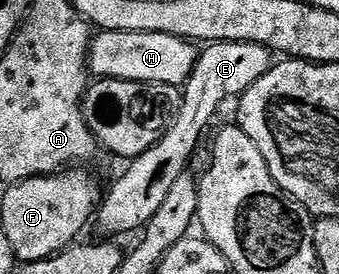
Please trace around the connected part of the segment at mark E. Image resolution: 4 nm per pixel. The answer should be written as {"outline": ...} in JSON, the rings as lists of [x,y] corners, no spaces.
{"outline":[[[221,40],[209,43],[208,48],[199,53],[196,65],[190,78],[182,85],[182,99],[176,113],[176,119],[166,130],[166,134],[150,150],[141,156],[135,157],[132,164],[112,184],[112,189],[107,189],[102,203],[98,208],[100,228],[105,232],[105,237],[120,238],[123,232],[139,233],[144,225],[158,214],[162,201],[170,194],[170,189],[178,178],[182,178],[188,171],[188,163],[208,128],[208,123],[216,116],[216,111],[228,99],[239,98],[244,91],[258,78],[268,73],[274,63],[274,56],[269,49],[254,42],[222,42]]]}

